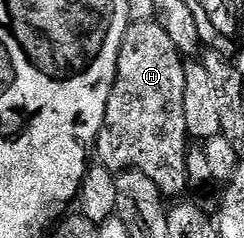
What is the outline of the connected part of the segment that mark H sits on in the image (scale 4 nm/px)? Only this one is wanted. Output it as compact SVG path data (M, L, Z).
M156 20L130 21L121 41L117 75L95 143L95 158L100 165L114 172L143 172L169 200L184 195L189 185L187 156L191 139L183 116L184 71L183 56Z

